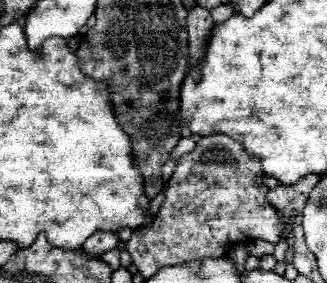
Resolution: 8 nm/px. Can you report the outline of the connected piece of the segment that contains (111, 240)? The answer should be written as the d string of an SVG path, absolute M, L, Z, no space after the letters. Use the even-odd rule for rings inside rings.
M96 231L94 235L90 235L90 239L86 239L86 243L82 245L82 249L90 255L100 255L104 251L110 251L118 245L118 235L112 231Z

